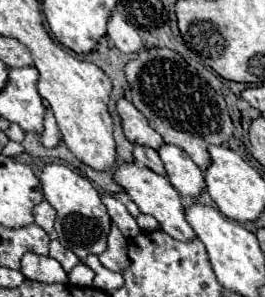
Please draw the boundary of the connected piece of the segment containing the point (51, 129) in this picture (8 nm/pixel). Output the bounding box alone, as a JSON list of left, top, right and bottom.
[42,99,60,147]

